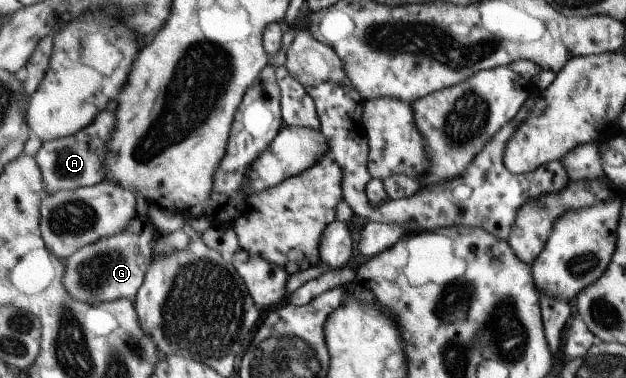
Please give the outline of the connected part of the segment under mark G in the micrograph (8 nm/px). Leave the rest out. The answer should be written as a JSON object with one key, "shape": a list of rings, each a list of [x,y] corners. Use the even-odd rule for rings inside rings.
{"shape":[[[138,215],[132,225],[123,233],[114,237],[103,237],[97,243],[83,247],[77,253],[73,253],[65,261],[65,277],[63,277],[65,289],[71,293],[73,299],[83,301],[83,303],[91,303],[91,305],[109,303],[109,301],[117,301],[117,299],[129,299],[135,303],[141,287],[144,286],[145,275],[147,275],[149,267],[152,267],[157,238],[156,224],[149,217]]]}

